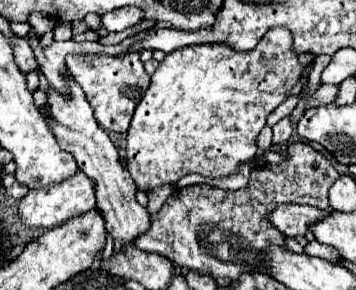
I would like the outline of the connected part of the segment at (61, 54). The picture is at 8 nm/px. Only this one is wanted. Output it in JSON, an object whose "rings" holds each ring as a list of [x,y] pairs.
{"rings":[[[33,29],[27,33],[27,37],[29,37],[29,47],[33,49],[35,61],[39,65],[39,71],[47,77],[47,81],[53,87],[55,85],[61,87],[61,75],[59,75],[59,71],[67,69],[65,67],[65,55],[75,53],[73,51],[73,41],[53,41],[51,45],[41,47],[39,35]]]}

